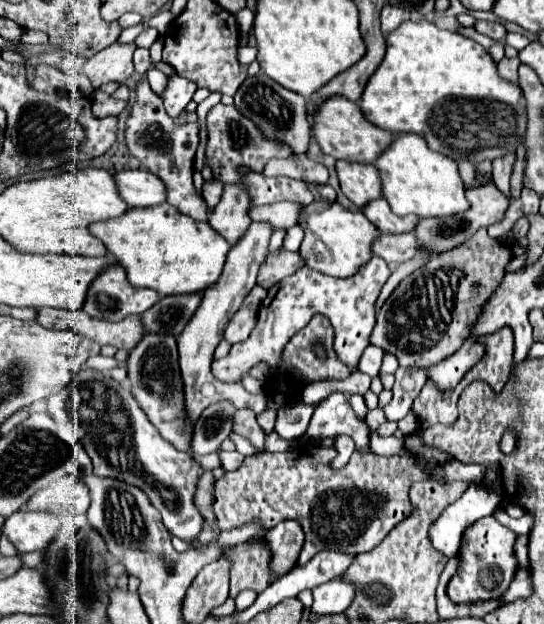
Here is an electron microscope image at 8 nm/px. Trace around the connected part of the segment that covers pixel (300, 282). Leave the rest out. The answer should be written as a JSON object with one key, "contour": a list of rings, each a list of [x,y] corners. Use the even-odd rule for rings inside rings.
{"contour":[[[372,257],[368,265],[348,279],[326,277],[310,267],[298,269],[298,273],[282,279],[272,291],[268,291],[258,309],[258,323],[254,331],[246,341],[232,345],[226,357],[212,361],[212,375],[224,383],[236,383],[260,361],[268,363],[270,367],[280,367],[286,343],[318,313],[328,317],[330,325],[334,327],[334,351],[350,373],[354,373],[364,349],[370,345],[370,333],[376,323],[376,299],[388,277],[390,269],[380,257]]]}

